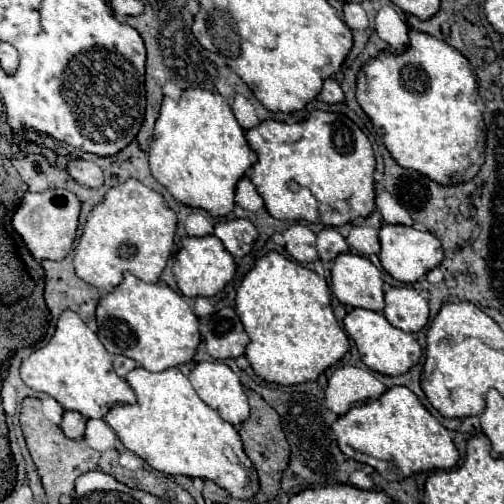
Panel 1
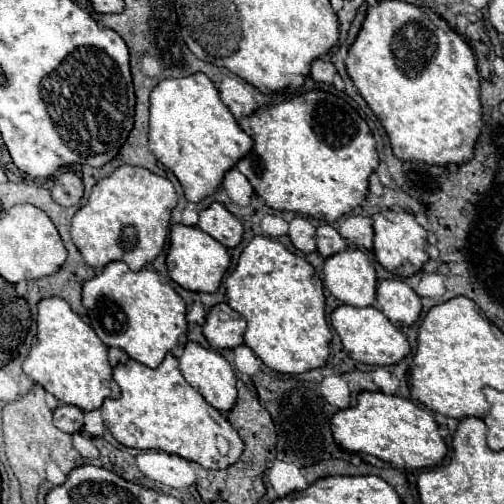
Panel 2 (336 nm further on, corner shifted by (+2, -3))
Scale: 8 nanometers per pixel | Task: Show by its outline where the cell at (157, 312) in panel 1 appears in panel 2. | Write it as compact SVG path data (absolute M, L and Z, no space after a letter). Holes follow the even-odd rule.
M121 261L109 263L105 269L101 269L93 279L89 279L83 285L83 307L87 309L93 331L107 347L119 347L131 359L135 359L151 369L157 369L161 365L163 357L179 345L179 337L187 331L185 301L177 295L177 291L169 283L163 283L155 271L141 269L139 273L133 273Z

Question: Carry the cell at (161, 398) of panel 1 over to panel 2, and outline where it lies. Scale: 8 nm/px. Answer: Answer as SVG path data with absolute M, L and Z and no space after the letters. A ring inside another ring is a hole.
M167 355L157 369L129 359L113 369L113 379L121 387L117 401L105 401L101 415L105 427L118 443L129 449L157 449L195 461L205 469L225 469L233 465L243 451L241 437L181 375L179 361Z

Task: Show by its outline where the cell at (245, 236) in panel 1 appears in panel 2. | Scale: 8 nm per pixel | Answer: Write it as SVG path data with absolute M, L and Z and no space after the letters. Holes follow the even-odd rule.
M213 203L209 209L199 213L199 229L209 233L221 245L233 249L243 239L243 225L241 221L231 215L223 205Z

